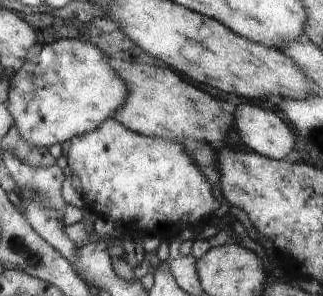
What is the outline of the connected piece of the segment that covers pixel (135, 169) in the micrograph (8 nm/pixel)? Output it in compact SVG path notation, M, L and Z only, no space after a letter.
M112 118L101 128L94 129L94 132L70 139L67 156L63 156L66 157L72 173L80 179L82 199L92 212L104 218L112 216L116 221L124 221L132 227L150 231L156 240L158 237L169 242L176 240L182 227L200 223L221 207L220 199L216 199L212 193L212 185L202 175L196 161L186 153L182 142L136 133Z

